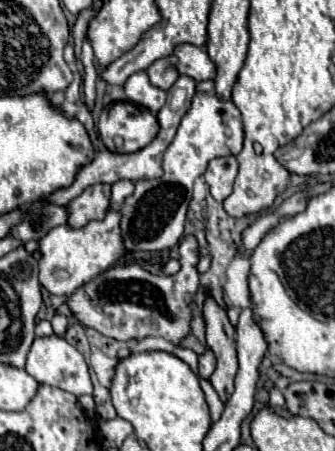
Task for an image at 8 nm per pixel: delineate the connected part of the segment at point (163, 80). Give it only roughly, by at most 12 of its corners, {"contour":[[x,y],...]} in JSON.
{"contour":[[174,55],[146,69],[152,85],[168,91],[178,79]]}

